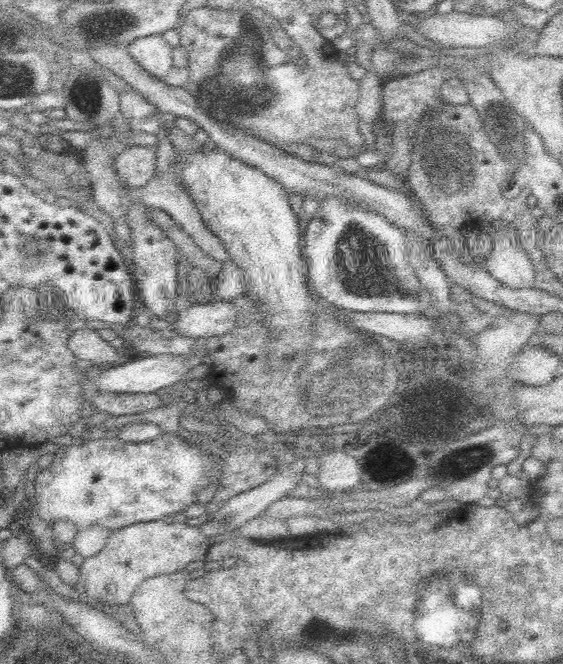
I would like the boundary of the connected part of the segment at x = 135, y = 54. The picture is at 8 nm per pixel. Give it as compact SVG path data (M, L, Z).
M162 35L138 38L128 45L132 59L149 74L160 80L165 79L173 67L173 46L170 46Z

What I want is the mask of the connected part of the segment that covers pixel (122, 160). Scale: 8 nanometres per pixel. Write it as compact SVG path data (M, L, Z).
M126 146L114 163L123 186L144 186L152 179L157 168L156 146Z

